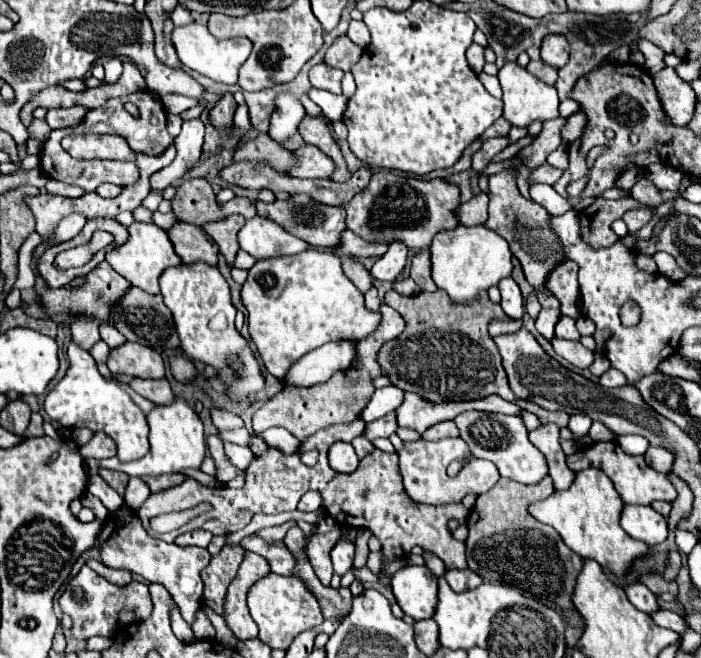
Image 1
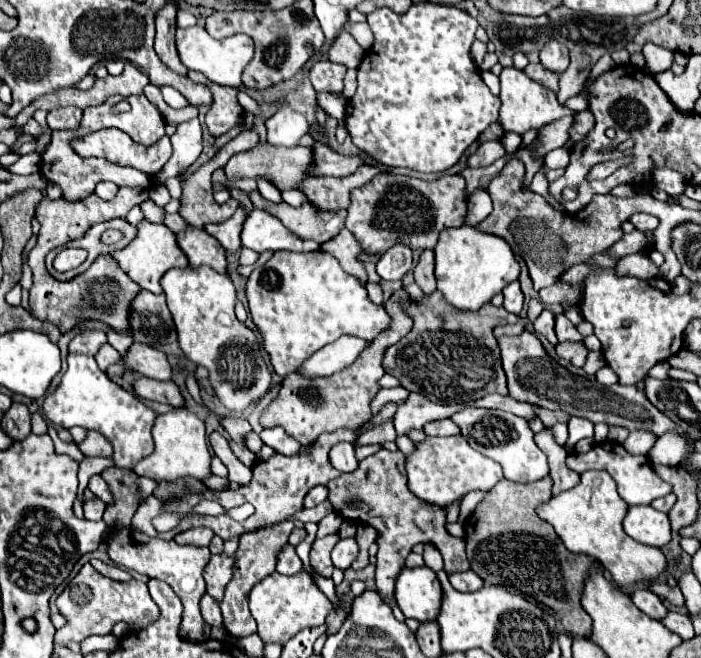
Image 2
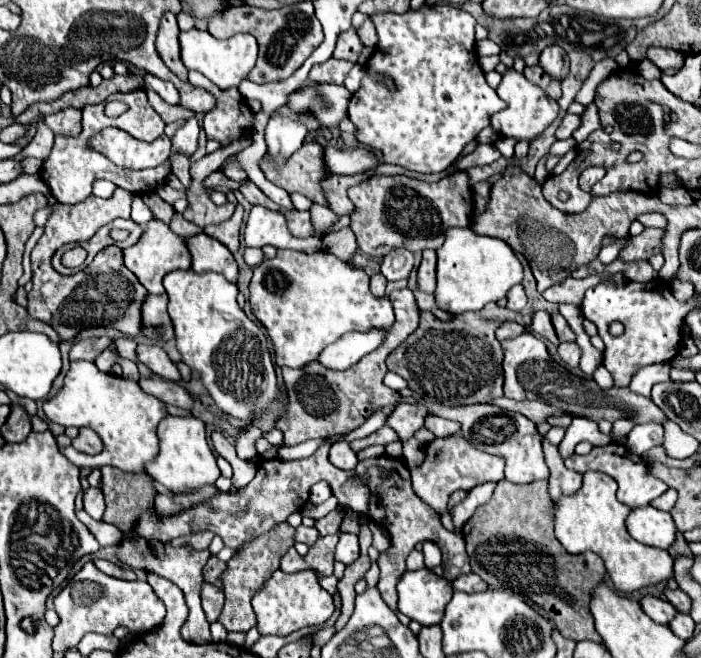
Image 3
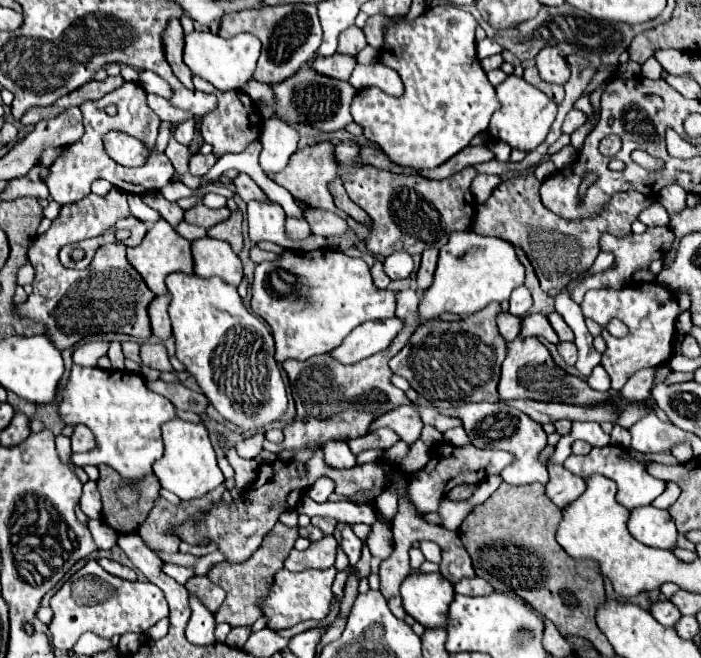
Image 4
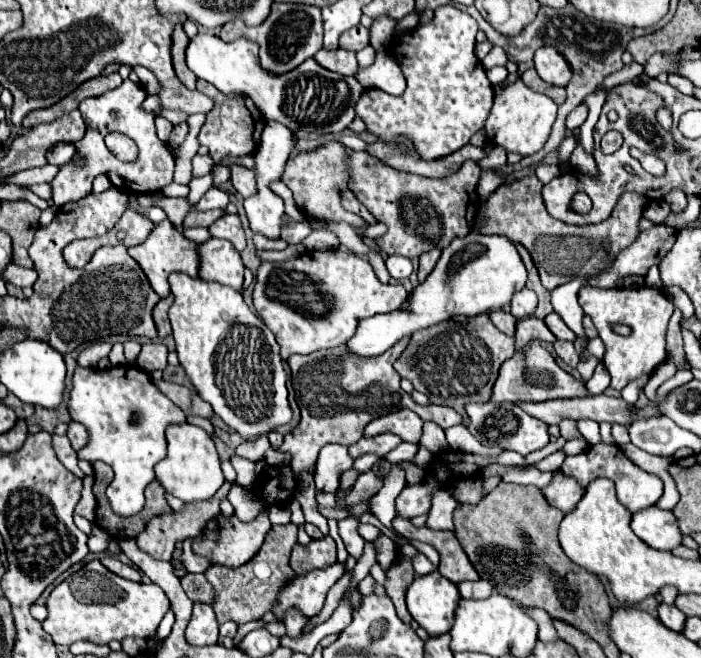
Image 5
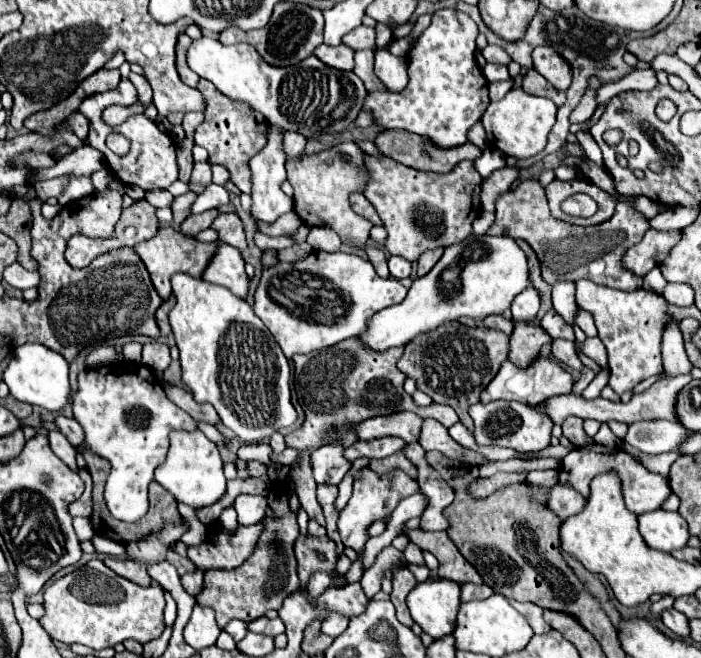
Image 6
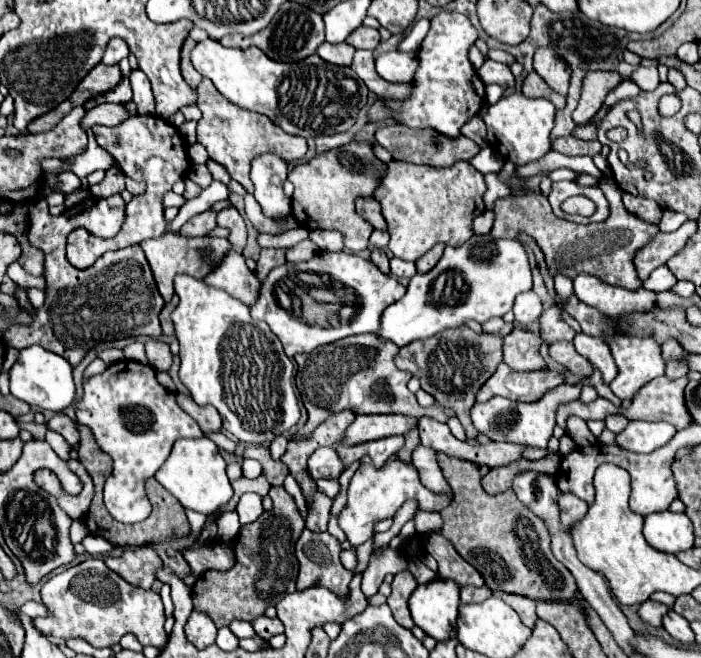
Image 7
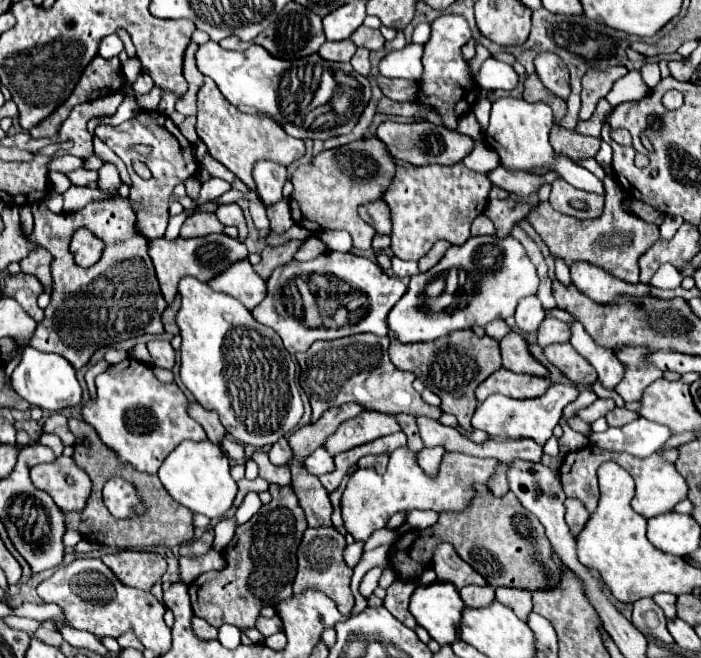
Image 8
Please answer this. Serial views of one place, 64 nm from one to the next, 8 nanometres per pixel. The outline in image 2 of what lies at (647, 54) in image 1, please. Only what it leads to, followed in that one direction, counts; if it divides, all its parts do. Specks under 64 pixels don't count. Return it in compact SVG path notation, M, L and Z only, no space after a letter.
M646 44L642 54L646 58L646 66L656 74L662 72L662 70L668 70L674 64L674 54L666 48L656 46L656 44Z

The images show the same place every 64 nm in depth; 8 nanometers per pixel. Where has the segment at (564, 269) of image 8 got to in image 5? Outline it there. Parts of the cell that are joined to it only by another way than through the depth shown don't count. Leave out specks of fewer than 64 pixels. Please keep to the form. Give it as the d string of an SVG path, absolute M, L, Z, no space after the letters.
M584 278L572 280L572 282L566 282L566 284L552 290L554 312L560 314L560 318L568 324L568 328L572 328L574 334L580 334L580 336L584 336L584 330L582 330L584 312L576 300L576 294L578 294L580 284L584 284L584 282L586 282Z

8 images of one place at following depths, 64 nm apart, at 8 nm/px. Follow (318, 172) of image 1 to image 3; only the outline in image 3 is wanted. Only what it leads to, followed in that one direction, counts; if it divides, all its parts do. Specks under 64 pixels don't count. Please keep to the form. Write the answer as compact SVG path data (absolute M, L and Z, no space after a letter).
M326 146L324 150L326 160L328 160L328 170L332 174L356 174L356 172L366 172L374 170L380 162L374 156L372 150L366 148L356 148L350 152L340 152L334 146Z

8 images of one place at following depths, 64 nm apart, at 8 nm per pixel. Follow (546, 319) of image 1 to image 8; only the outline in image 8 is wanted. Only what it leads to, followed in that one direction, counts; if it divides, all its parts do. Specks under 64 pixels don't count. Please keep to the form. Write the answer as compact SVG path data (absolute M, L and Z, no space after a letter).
M510 330L500 340L500 350L502 350L502 366L506 370L532 374L532 376L540 376L540 378L550 376L550 372L532 358L532 354L528 352L528 342L516 330Z

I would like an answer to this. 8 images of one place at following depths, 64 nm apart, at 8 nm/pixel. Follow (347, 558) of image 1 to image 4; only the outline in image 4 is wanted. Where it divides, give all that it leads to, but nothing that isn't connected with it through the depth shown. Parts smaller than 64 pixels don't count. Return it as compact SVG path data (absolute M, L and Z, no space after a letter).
M344 524L342 528L342 550L346 552L350 564L354 566L358 560L360 560L360 552L362 552L362 540L352 532L352 526L350 524Z

